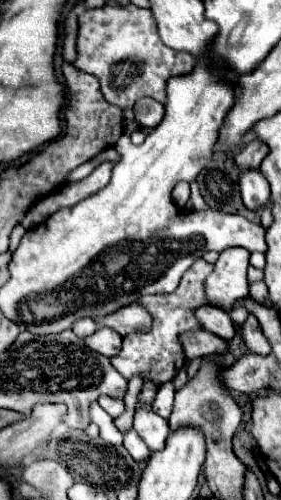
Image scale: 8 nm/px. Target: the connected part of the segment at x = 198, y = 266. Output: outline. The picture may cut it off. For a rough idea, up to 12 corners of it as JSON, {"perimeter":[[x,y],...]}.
{"perimeter":[[197,259],[167,295],[141,297],[149,333],[123,337],[111,359],[125,377],[171,381],[185,365],[179,335],[211,305]]}

